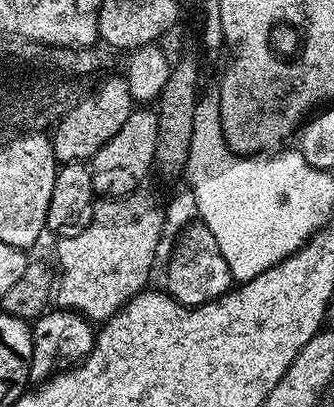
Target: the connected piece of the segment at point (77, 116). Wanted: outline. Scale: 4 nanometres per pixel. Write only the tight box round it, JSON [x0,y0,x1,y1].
[51,75,135,164]

